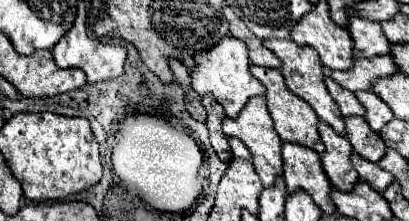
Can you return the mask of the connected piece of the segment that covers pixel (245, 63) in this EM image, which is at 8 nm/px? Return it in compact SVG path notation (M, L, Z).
M234 37L220 39L212 49L198 51L194 55L194 61L196 61L196 67L192 69L192 75L190 75L192 89L198 95L212 93L216 97L216 101L224 107L228 117L236 117L250 97L264 95L264 85L248 69L250 67L248 47L240 39L234 39Z

